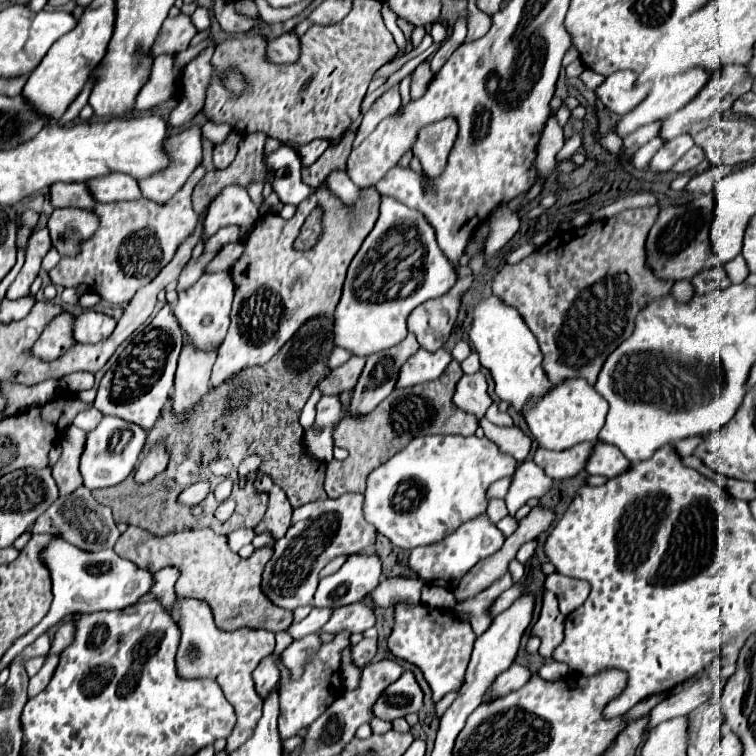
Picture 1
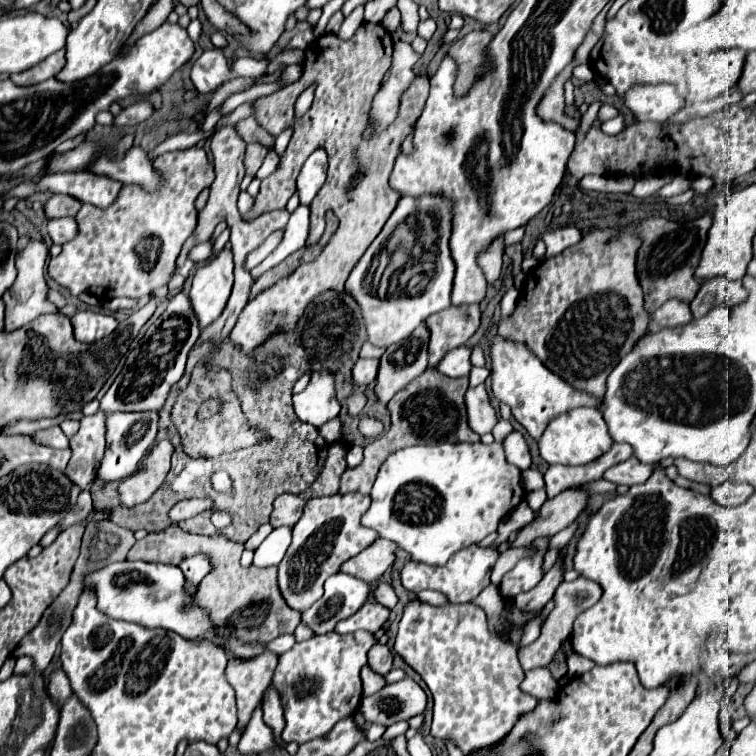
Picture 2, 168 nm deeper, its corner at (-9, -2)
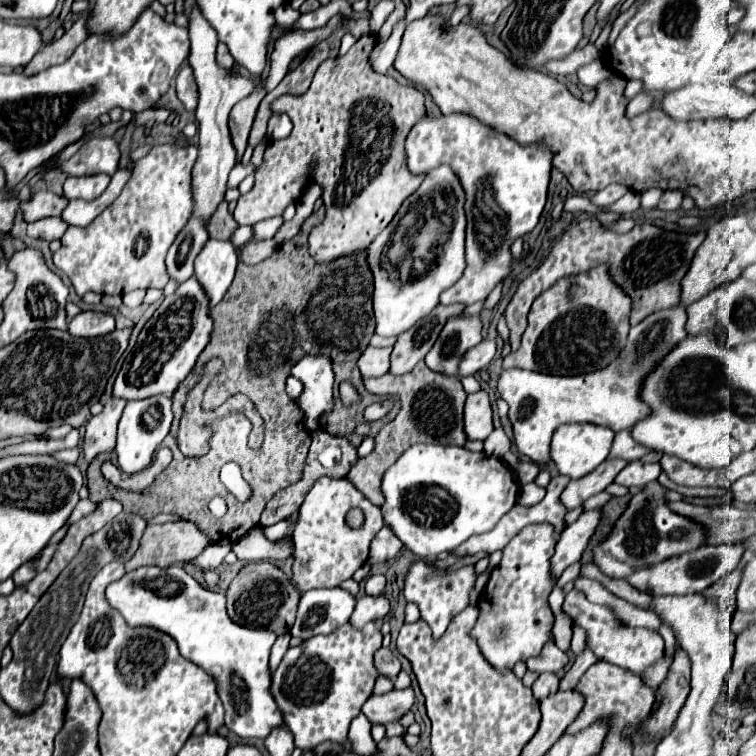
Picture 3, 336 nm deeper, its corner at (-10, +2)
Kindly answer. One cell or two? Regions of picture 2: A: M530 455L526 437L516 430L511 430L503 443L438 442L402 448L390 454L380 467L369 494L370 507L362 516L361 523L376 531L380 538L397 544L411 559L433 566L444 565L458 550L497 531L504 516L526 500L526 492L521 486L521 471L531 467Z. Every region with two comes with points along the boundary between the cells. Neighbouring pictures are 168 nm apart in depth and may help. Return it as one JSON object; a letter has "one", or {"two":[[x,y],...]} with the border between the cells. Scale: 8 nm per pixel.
{"A":{"two":[[503,443],[505,459],[521,470]]}}

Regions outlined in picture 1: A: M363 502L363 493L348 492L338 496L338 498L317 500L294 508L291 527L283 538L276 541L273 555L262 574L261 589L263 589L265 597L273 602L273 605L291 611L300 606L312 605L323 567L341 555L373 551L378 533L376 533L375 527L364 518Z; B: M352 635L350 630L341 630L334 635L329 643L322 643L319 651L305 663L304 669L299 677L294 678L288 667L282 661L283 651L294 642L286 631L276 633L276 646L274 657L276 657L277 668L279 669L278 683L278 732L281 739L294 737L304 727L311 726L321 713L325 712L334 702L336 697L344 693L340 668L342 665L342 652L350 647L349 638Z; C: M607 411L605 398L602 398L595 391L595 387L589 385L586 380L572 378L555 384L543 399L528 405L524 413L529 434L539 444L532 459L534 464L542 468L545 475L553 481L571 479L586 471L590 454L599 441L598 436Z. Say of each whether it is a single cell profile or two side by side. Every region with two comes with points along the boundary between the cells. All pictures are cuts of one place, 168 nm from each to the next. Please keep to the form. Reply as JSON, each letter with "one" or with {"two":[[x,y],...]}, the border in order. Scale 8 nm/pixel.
{"A":"one","B":"one","C":{"two":[[595,443],[582,441],[560,451],[539,447]]}}

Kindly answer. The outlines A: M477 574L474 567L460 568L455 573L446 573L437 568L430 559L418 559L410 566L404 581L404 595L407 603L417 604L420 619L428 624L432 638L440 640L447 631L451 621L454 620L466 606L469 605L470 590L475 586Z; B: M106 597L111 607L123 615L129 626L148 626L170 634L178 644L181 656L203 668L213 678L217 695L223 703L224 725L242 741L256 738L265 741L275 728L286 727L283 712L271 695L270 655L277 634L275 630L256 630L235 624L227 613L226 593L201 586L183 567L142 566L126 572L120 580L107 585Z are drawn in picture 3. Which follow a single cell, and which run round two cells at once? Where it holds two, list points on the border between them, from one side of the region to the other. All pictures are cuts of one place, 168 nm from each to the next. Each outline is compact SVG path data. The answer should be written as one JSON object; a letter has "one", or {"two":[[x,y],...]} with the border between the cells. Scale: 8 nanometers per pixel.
{"A":"one","B":"one"}

